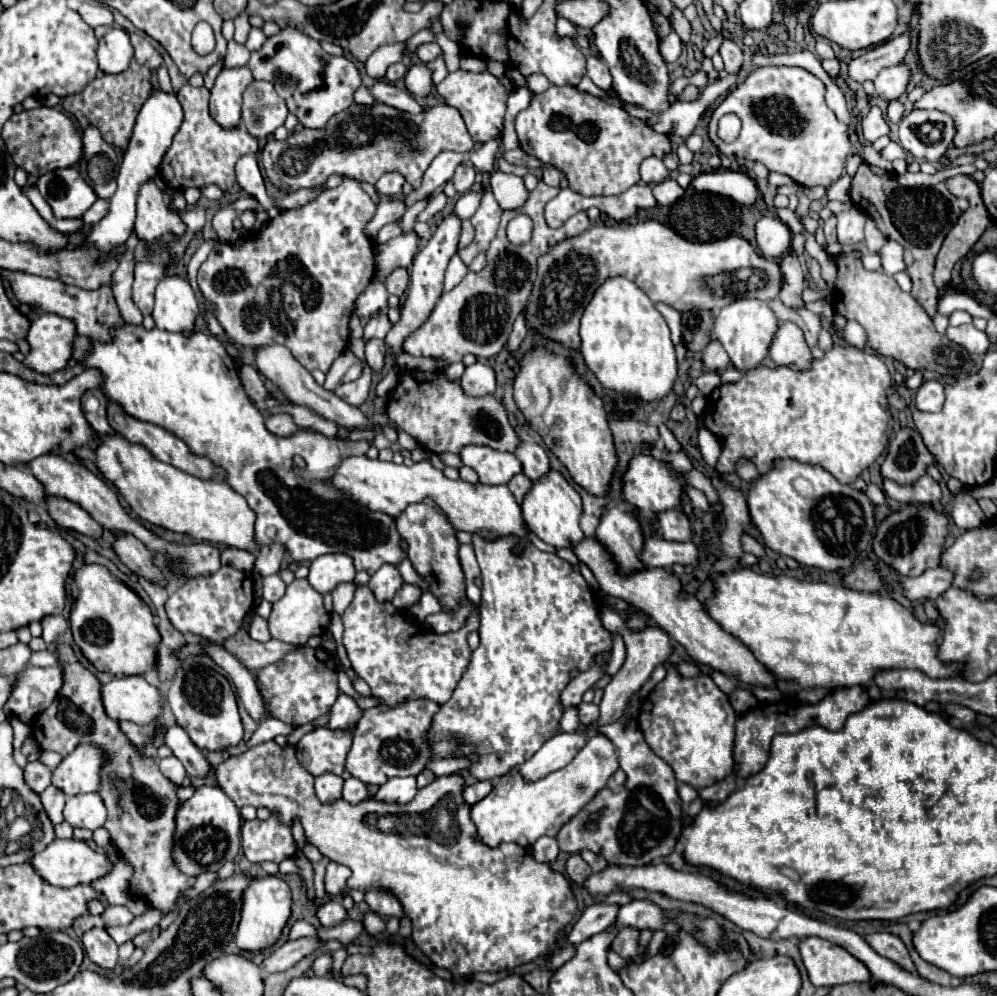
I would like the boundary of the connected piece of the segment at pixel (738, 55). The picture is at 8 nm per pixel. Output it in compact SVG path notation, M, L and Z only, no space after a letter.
M727 38L719 50L723 62L725 62L725 72L727 74L737 74L741 70L741 64L743 64L743 52L741 48L731 40Z

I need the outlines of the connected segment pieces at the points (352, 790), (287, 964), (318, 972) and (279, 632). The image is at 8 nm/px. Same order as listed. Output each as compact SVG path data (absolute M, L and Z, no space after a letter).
M349 778L345 780L345 786L343 786L343 800L349 802L349 804L359 804L367 798L367 786L357 780L357 778Z
M299 938L293 942L283 944L281 948L275 948L265 960L263 960L263 970L265 972L283 972L291 968L295 962L317 950L323 942L317 938Z
M321 954L313 962L313 972L315 976L327 976L333 968L333 954Z
M301 578L287 586L287 594L273 604L273 612L269 616L269 632L273 638L289 644L303 646L311 636L319 636L329 626L329 612L323 606L323 596L311 588L311 584Z

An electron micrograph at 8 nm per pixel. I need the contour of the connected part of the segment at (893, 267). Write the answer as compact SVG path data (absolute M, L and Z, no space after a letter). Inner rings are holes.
M887 240L883 250L881 250L881 264L883 264L883 270L887 274L897 274L897 272L903 272L905 270L905 262L903 262L903 246L893 242L893 240Z

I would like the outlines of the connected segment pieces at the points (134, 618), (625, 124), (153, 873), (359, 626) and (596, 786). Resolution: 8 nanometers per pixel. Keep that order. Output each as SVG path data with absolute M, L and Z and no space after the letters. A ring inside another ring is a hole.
M85 564L75 572L71 594L73 608L69 622L75 644L97 670L113 676L143 676L153 670L161 634L153 622L149 606L131 588L111 576L105 566Z
M551 86L547 92L535 94L531 106L517 114L515 128L517 128L521 148L527 154L539 158L541 162L547 162L559 168L567 176L569 188L581 196L621 194L639 182L639 164L645 158L649 156L663 158L665 154L673 152L669 136L657 134L655 130L651 130L649 124L629 116L623 108L605 104L597 96L579 92L575 86Z
M139 758L137 772L129 778L121 780L119 776L111 776L111 786L115 786L115 802L109 804L109 818L105 828L111 834L111 840L121 850L123 858L133 864L135 874L131 878L131 892L143 896L153 908L167 914L169 910L177 910L177 898L183 890L195 884L193 876L185 876L177 870L171 848L173 848L173 830L175 830L175 812L179 808L175 786L159 772L159 768L149 758Z
M359 586L353 602L341 616L347 658L357 676L371 686L373 696L381 698L383 704L395 706L413 698L427 698L437 704L445 704L471 660L467 636L479 628L479 618L472 602L471 606L471 614L463 628L457 632L435 634L415 622L409 622L413 618L407 612L397 610L391 602L377 602L367 586Z
M595 734L565 768L555 770L537 782L525 780L515 770L503 774L493 790L473 804L471 810L471 820L481 844L495 848L501 842L515 842L523 848L531 848L541 836L557 836L561 826L579 814L579 810L583 810L595 794L607 786L617 768L619 762L613 744L603 734Z

